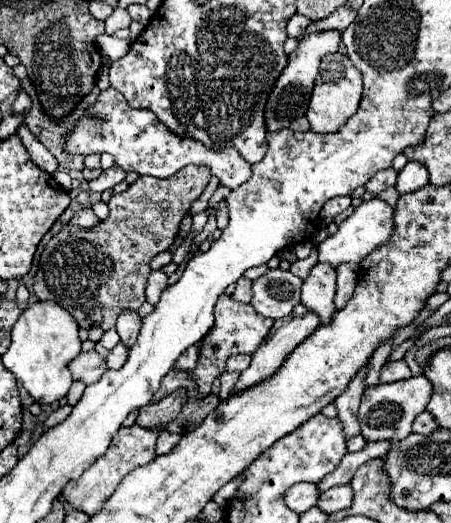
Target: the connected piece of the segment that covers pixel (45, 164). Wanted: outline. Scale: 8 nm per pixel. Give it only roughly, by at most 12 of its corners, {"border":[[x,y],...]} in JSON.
{"border":[[27,128],[17,134],[43,172],[53,174],[57,160]]}

